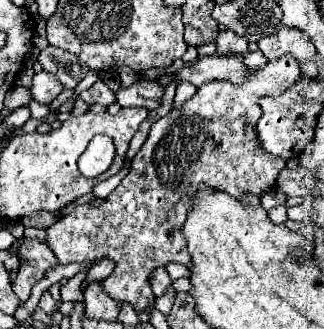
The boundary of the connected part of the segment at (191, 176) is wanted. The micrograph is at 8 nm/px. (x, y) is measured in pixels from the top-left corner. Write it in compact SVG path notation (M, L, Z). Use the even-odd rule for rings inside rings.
M283 55L241 85L213 81L199 87L181 109L161 117L151 127L147 141L131 163L133 167L99 207L77 205L47 229L47 243L57 259L61 263L85 263L109 257L115 261L115 269L111 279L103 283L105 291L121 303L133 303L139 313L147 311L155 303L151 273L171 261L191 261L181 225L191 207L189 195L197 191L199 183L223 189L237 199L243 191L263 195L275 185L277 173L287 161L259 147L253 131L253 123L261 117L257 101L263 95L281 95L299 79L303 79L301 63L293 55Z

